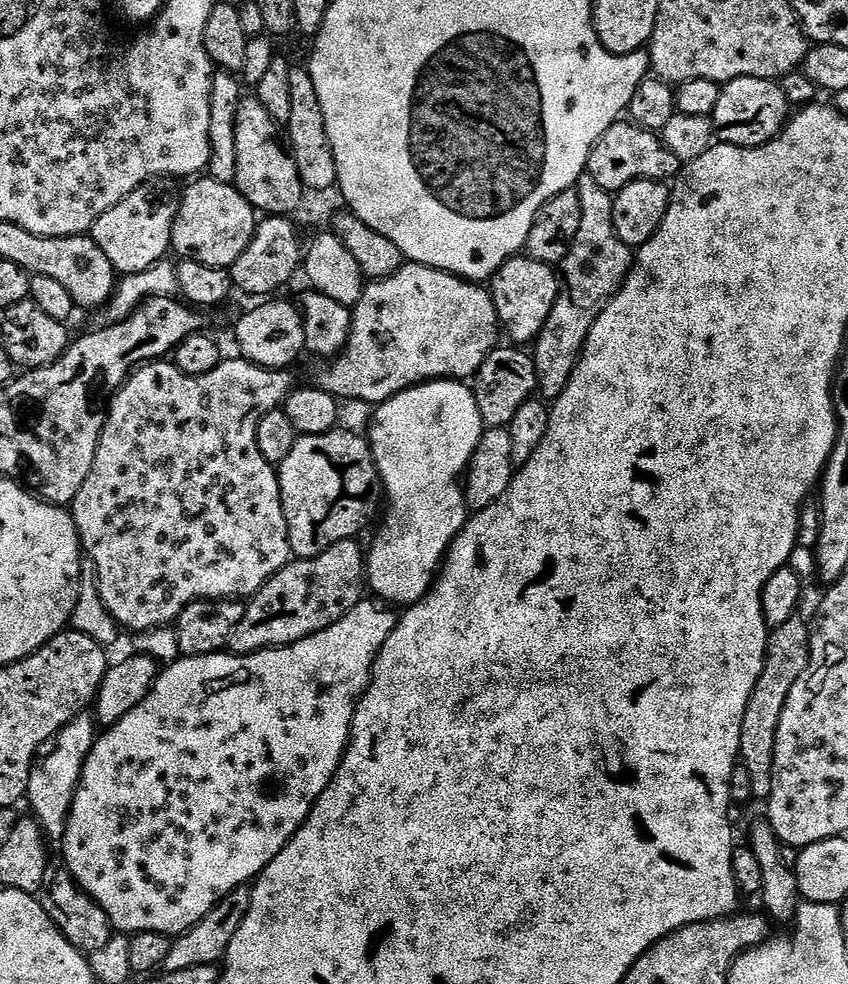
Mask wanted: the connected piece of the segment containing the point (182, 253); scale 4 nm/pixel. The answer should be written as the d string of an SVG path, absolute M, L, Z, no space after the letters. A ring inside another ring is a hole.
M196 178L189 184L192 185L185 190L184 197L178 200L171 251L185 260L231 269L232 264L242 258L242 250L246 250L254 238L258 213L235 183L223 184L211 178Z

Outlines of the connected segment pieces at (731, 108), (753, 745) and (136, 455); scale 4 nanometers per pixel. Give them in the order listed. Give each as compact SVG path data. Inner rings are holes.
M743 76L729 80L721 87L710 119L715 139L719 143L755 148L765 140L772 139L784 127L789 116L788 99L776 80Z
M797 614L771 629L768 638L768 649L762 666L762 674L748 699L746 714L742 718L742 738L740 739L739 763L744 764L750 774L750 786L753 797L760 802L767 801L772 789L772 771L774 770L774 742L778 734L778 722L782 718L782 706L790 694L790 686L806 670L808 665L809 621Z
M161 358L141 364L111 397L106 408L98 450L94 454L94 464L90 466L90 474L86 474L86 482L82 482L82 490L78 490L78 494L72 499L70 511L80 535L83 555L94 562L97 592L106 610L121 629L129 628L127 631L135 634L171 625L182 614L185 606L195 600L251 598L271 576L278 574L278 570L285 568L293 559L286 514L280 497L280 478L274 465L262 458L256 437L261 418L270 410L281 407L287 401L289 392L293 391L294 383L292 384L290 373L288 370L264 368L243 358L224 358L214 370L191 376L183 372L175 362Z

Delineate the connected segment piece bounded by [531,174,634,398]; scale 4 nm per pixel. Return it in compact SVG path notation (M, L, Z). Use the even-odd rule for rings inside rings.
M586 174L578 181L578 191L582 204L582 222L566 258L558 265L560 293L550 310L550 318L546 318L534 341L536 352L531 353L531 358L536 363L539 391L544 391L543 395L549 396L548 398L560 396L568 385L598 314L616 295L634 263L633 249L624 244L622 238L618 238L612 225L613 193L598 186L598 182L594 182L594 178Z

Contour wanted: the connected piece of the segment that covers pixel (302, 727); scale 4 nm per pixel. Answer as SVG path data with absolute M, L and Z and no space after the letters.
M361 598L345 616L338 618L338 622L292 644L269 646L258 652L247 652L245 656L238 656L231 650L221 650L205 656L184 656L173 660L165 667L168 668L165 672L163 669L157 675L151 692L137 708L97 735L84 763L80 784L72 796L68 826L62 837L62 863L68 867L78 886L82 886L82 890L86 890L86 894L90 894L90 898L94 898L94 902L106 910L117 933L157 932L169 938L179 936L208 914L221 898L229 896L235 888L255 881L262 869L286 847L288 839L304 825L304 820L328 787L340 759L344 757L348 737L352 734L356 706L372 681L376 655L382 650L386 638L390 638L396 629L397 609L379 598L371 599Z

